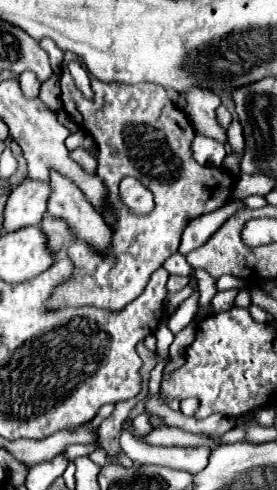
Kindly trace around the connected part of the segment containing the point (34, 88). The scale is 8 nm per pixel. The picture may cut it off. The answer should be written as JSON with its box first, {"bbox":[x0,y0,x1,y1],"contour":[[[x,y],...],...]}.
{"bbox":[20,71,42,97],"contour":[[[24,71],[24,73],[20,75],[20,87],[22,87],[24,95],[36,97],[38,91],[40,91],[40,85],[42,85],[42,83],[36,79],[36,75],[32,75],[32,71]]]}

